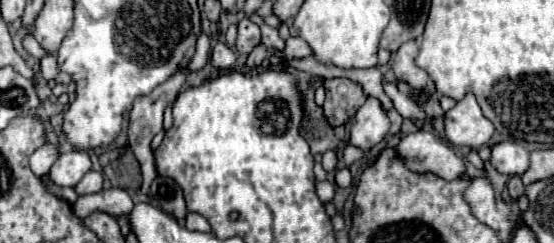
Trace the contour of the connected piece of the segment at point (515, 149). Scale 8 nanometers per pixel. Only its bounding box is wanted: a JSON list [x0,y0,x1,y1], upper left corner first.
[491,141,529,175]

